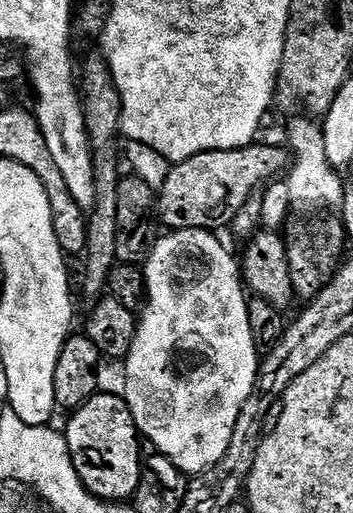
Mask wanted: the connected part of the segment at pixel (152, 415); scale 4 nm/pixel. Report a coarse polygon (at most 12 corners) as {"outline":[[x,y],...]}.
{"outline":[[204,228],[143,265],[123,361],[138,433],[180,472],[257,385],[238,257]]}

